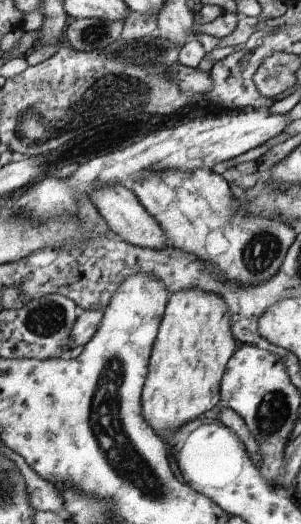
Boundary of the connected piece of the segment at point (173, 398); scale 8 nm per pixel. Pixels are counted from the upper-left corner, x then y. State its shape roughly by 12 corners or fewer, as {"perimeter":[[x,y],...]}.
{"perimeter":[[171,294],[142,396],[161,439],[221,402],[225,300]]}

